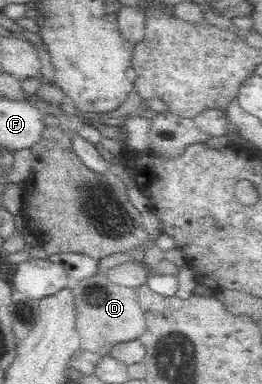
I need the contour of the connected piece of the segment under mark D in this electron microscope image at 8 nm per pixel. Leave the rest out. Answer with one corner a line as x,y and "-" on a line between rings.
106,275
72,282
70,288
75,301
76,331
84,350
94,352
103,358
109,355
116,344
137,339
146,331
147,321
132,288
116,285

